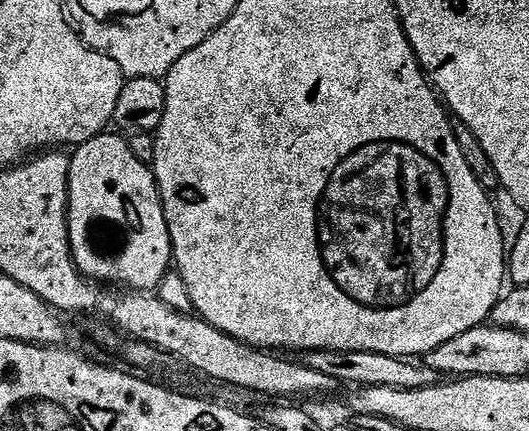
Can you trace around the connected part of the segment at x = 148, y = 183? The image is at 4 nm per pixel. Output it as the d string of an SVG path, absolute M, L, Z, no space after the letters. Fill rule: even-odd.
M103 134L86 140L83 144L77 145L73 149L70 156L70 177L68 178L68 190L70 197L68 198L68 238L70 239L70 253L76 262L76 266L82 271L86 279L93 282L101 282L106 286L121 286L126 290L135 292L153 293L157 289L158 284L164 278L164 274L171 271L172 242L168 234L168 222L164 218L164 210L162 209L162 195L158 192L158 184L154 180L154 173L151 165L140 162L140 158L136 158L136 154L132 154L129 139L123 138L121 135L110 136L111 134Z

